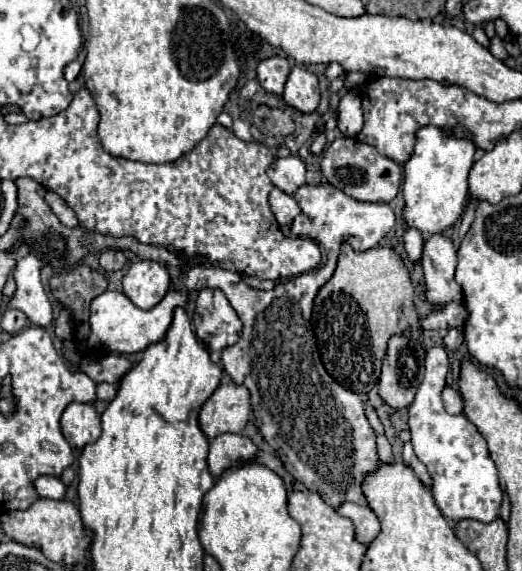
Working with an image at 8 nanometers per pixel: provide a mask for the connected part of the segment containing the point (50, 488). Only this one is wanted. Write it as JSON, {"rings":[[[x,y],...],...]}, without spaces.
{"rings":[[[49,475],[39,477],[35,481],[35,489],[37,489],[39,497],[49,497],[55,501],[65,499],[65,493],[67,493],[67,485],[59,477],[49,477]]]}

